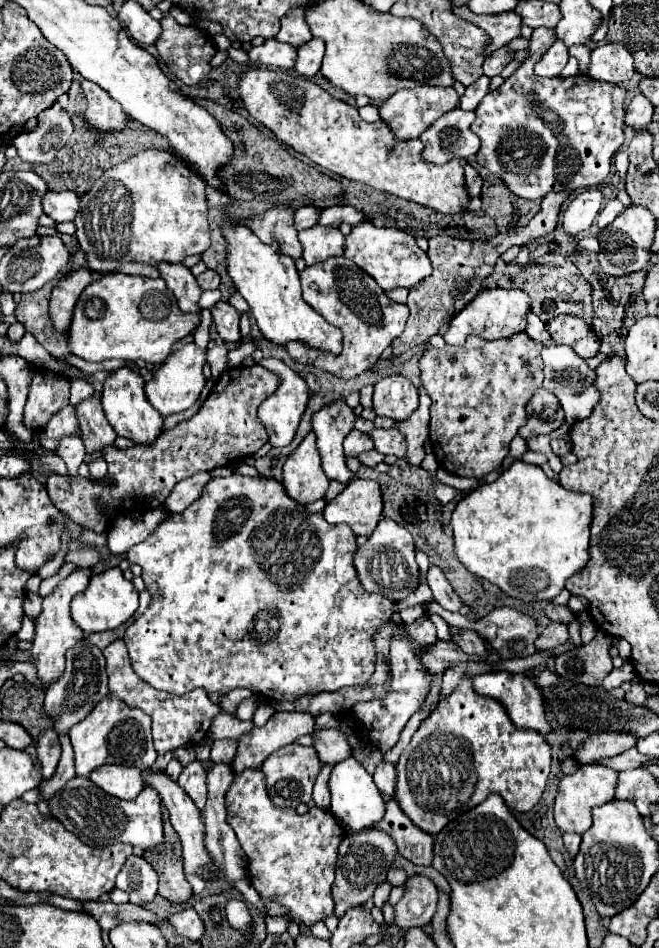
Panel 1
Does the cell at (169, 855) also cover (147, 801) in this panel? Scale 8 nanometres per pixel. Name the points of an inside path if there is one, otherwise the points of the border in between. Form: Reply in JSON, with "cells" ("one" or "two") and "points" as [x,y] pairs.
{"cells":"two","points":[[139,852],[156,848],[158,845],[161,845],[163,843],[163,806]]}

